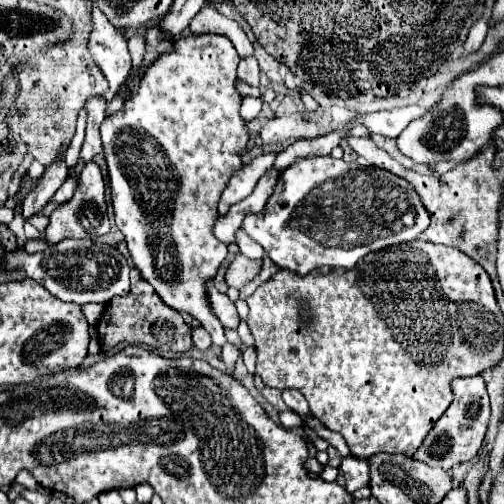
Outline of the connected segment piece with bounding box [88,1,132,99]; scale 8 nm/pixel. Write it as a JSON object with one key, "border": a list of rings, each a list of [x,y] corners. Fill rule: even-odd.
{"border":[[[88,1],[90,15],[92,15],[92,31],[88,37],[88,51],[94,59],[94,63],[102,69],[106,75],[110,89],[108,89],[108,99],[116,95],[116,89],[124,83],[124,75],[130,73],[132,61],[128,53],[128,45],[122,33],[118,33],[110,21],[100,13],[92,1]]]}

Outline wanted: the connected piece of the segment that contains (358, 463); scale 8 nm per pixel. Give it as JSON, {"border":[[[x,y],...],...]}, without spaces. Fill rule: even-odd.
{"border":[[[344,457],[340,471],[346,479],[346,491],[354,493],[360,487],[366,487],[370,483],[370,469],[368,469],[368,461],[362,457]]]}

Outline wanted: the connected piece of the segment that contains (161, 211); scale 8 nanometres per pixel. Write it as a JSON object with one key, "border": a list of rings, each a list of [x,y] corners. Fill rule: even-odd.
{"border":[[[188,33],[188,35],[180,35],[174,41],[174,49],[172,53],[164,53],[158,57],[158,61],[154,61],[142,81],[138,91],[124,103],[124,107],[112,115],[106,115],[102,125],[100,125],[100,137],[102,137],[102,147],[104,147],[104,157],[108,163],[108,171],[110,171],[110,185],[112,185],[112,207],[114,207],[114,215],[116,215],[116,225],[122,231],[126,243],[128,243],[128,251],[130,251],[130,259],[134,263],[134,267],[140,271],[140,277],[144,281],[148,281],[158,297],[172,309],[180,311],[180,313],[190,313],[194,319],[200,321],[200,325],[212,335],[212,343],[214,345],[224,345],[226,337],[224,337],[224,327],[220,325],[218,317],[212,313],[212,307],[208,305],[208,295],[206,295],[206,287],[208,283],[216,277],[218,267],[222,265],[222,261],[228,255],[228,249],[224,243],[216,241],[216,237],[212,235],[212,225],[216,221],[216,213],[218,213],[218,199],[222,189],[228,185],[232,173],[236,169],[242,167],[242,159],[240,159],[240,151],[244,151],[246,141],[248,141],[248,129],[246,123],[240,117],[240,93],[236,93],[234,81],[236,81],[236,67],[238,67],[238,53],[232,45],[232,41],[224,35],[206,35],[206,33]]]}

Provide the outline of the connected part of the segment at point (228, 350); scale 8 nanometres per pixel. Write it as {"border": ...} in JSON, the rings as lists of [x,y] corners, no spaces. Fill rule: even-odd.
{"border":[[[226,343],[226,345],[222,347],[222,359],[224,359],[224,363],[226,363],[228,367],[234,367],[238,355],[240,355],[240,347],[236,347],[234,343]]]}

